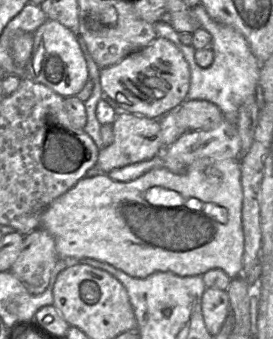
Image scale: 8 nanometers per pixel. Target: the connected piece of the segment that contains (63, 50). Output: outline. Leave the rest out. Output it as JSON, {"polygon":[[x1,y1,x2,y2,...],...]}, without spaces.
{"polygon":[[47,19,33,32,33,49,24,75,62,97,75,96,89,80,88,67,77,35,58,21]]}

